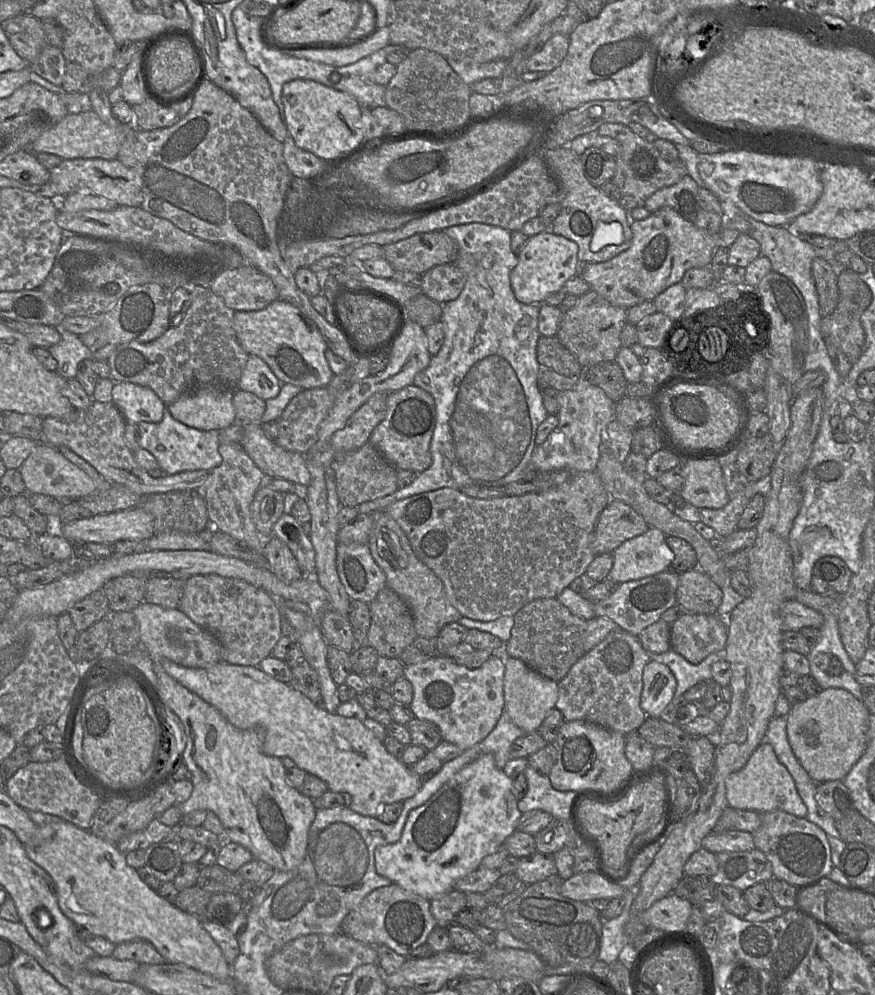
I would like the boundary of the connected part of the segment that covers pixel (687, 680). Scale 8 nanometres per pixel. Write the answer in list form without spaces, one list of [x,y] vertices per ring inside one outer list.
[[[669,650],[661,654],[649,653],[650,660],[660,662],[669,667],[675,676],[677,686],[670,705],[676,705],[683,700],[683,694],[699,682],[712,679],[712,665],[723,658],[723,652],[712,653],[697,664],[692,664],[680,654]]]

